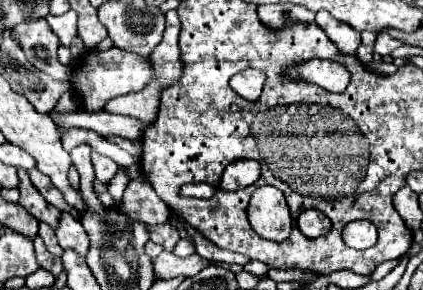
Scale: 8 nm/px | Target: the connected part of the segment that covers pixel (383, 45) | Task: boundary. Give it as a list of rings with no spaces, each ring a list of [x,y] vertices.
[[[380,33],[378,37],[376,37],[376,43],[374,43],[374,51],[378,53],[378,55],[390,55],[396,47],[400,47],[400,45],[404,45],[402,41],[396,41],[392,35],[388,35],[388,33]]]

